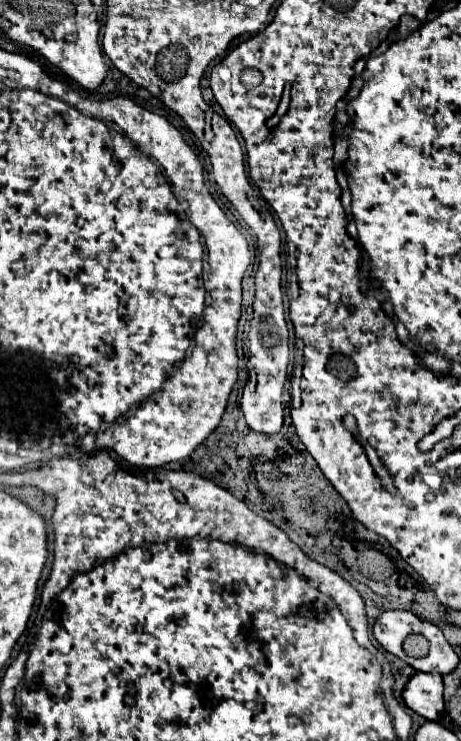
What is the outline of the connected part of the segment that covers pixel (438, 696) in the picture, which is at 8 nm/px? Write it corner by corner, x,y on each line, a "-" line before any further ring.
416,673
404,689
404,701
412,711
426,717
428,721
440,721
444,717
442,693
444,683
440,675

